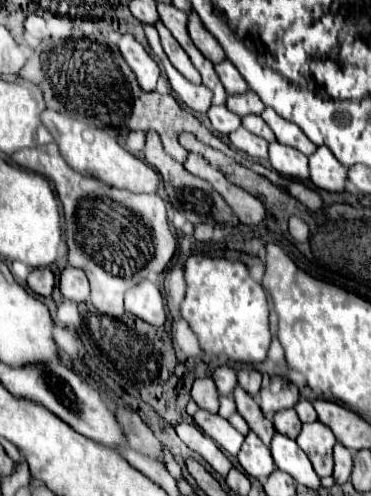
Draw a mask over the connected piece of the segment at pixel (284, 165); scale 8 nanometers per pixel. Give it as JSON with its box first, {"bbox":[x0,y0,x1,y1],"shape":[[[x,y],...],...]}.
{"bbox":[268,141,308,181],"shape":[[[274,141],[268,145],[268,159],[280,175],[298,177],[302,181],[308,179],[308,157],[300,151]]]}

